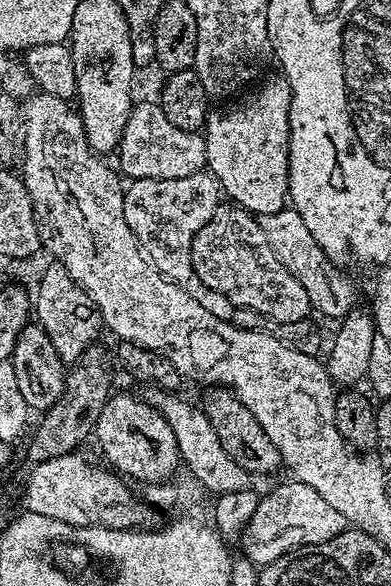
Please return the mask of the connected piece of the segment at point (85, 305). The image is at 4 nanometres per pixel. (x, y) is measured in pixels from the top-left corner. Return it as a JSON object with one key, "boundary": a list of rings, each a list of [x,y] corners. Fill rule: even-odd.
{"boundary":[[[53,261],[50,264],[37,283],[35,319],[45,330],[47,337],[51,337],[51,345],[55,345],[55,353],[59,353],[61,362],[73,365],[81,358],[84,348],[98,342],[97,334],[103,331],[101,314],[89,294],[77,284],[71,273],[67,273],[62,263]]]}

